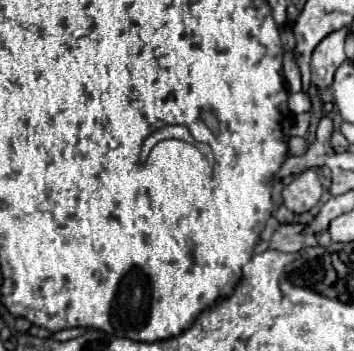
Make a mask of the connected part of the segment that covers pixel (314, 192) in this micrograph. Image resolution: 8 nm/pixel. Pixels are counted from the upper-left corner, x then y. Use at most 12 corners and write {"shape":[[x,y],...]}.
{"shape":[[304,170],[282,190],[296,214],[312,210],[322,196],[314,170]]}

